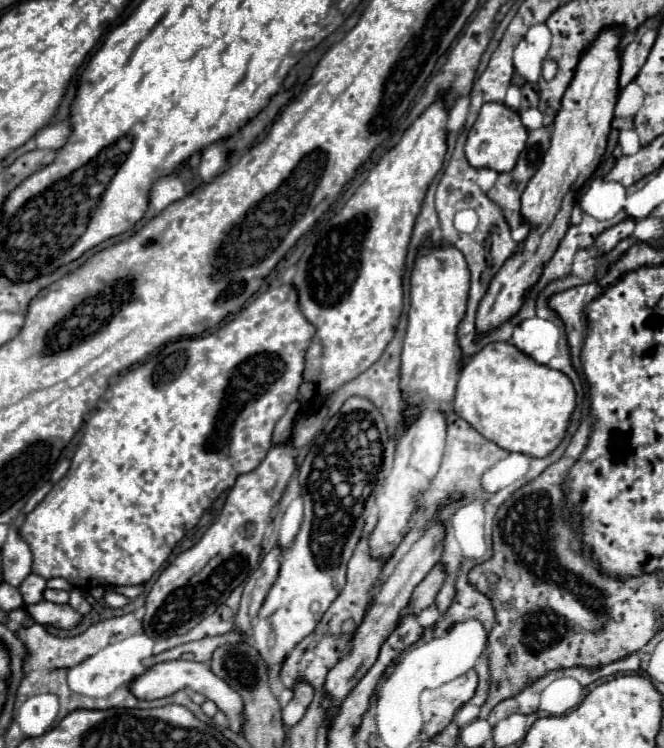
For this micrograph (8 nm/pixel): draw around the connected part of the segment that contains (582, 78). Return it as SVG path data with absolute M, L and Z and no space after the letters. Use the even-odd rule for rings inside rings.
M611 27L601 31L601 37L583 53L577 73L563 95L561 109L553 123L551 147L543 157L541 167L527 183L521 195L521 217L531 225L529 235L523 239L521 247L505 261L499 273L491 279L485 297L479 303L475 329L477 339L485 333L501 327L509 321L525 303L529 289L539 281L545 263L557 251L561 239L569 229L571 209L575 205L577 193L595 173L597 165L607 147L607 137L611 131L613 109L617 103L617 65L619 65L619 41L621 29Z

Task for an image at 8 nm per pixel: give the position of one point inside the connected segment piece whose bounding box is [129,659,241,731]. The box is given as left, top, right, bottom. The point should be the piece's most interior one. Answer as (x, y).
(161, 680)

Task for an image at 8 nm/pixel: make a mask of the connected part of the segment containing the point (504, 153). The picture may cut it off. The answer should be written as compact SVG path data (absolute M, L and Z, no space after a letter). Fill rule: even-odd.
M485 103L479 111L477 121L469 129L469 137L465 143L465 155L471 167L475 169L487 167L497 173L503 173L515 167L515 161L519 153L523 151L525 141L527 141L527 129L523 127L521 117L513 109L505 107L503 103Z

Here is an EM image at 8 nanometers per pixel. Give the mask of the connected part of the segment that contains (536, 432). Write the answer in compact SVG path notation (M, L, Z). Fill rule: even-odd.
M495 341L463 365L453 411L465 417L483 437L511 453L547 457L569 429L575 395L575 387L565 373L533 361L509 343Z

